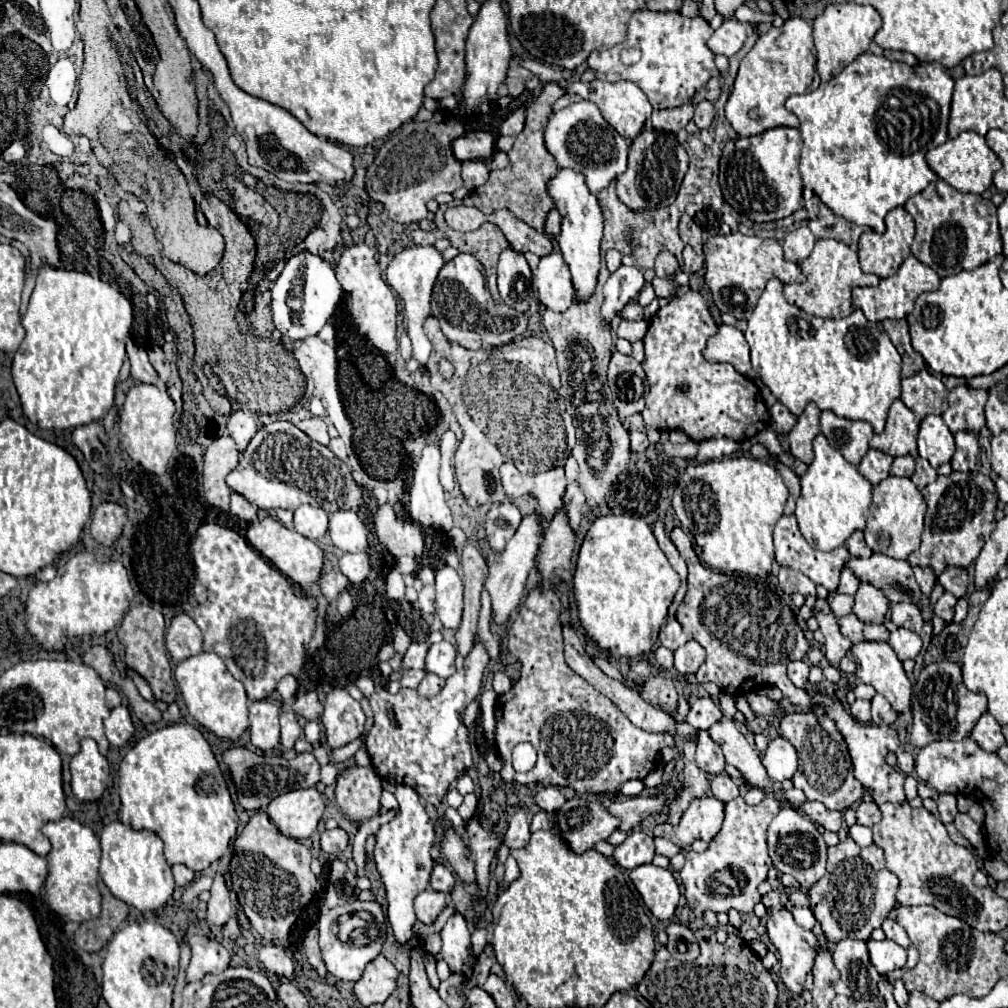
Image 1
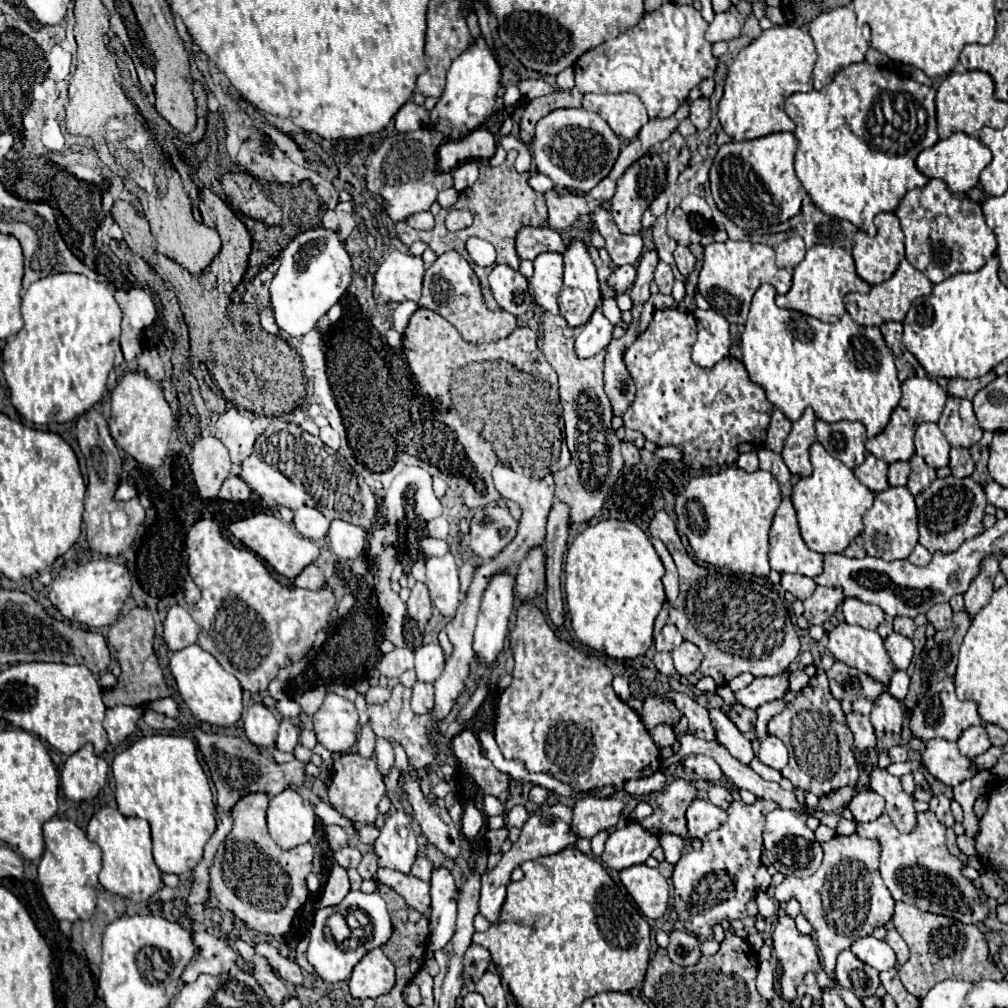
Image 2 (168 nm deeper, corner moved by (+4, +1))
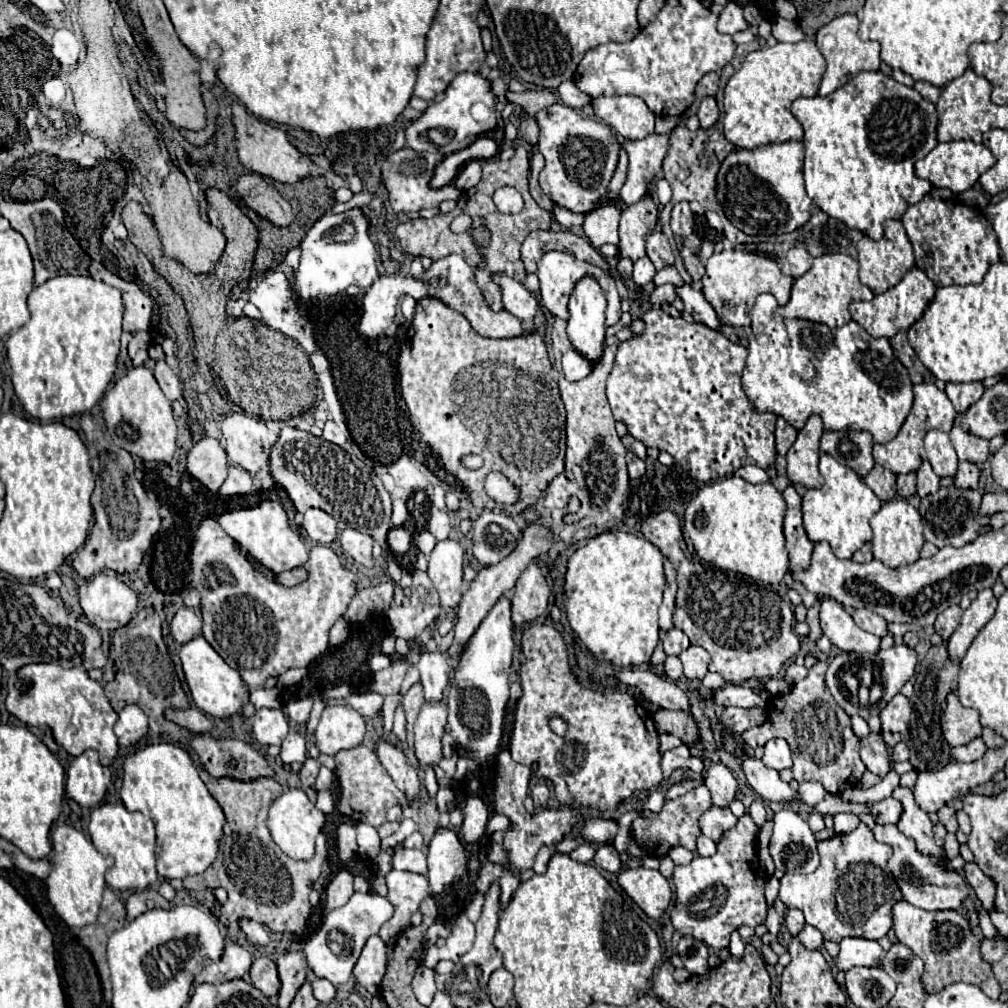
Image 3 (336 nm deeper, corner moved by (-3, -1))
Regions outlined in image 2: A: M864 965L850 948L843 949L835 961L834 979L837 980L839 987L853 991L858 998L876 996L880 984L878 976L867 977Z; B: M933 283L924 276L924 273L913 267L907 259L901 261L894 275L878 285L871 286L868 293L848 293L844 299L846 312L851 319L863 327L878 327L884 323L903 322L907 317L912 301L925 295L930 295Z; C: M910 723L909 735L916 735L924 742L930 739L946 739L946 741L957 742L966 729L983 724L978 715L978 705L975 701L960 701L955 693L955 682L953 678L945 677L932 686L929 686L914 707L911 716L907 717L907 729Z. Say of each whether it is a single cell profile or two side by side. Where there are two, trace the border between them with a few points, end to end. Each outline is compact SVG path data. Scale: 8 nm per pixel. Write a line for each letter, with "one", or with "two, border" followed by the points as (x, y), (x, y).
A: one
B: one
C: one

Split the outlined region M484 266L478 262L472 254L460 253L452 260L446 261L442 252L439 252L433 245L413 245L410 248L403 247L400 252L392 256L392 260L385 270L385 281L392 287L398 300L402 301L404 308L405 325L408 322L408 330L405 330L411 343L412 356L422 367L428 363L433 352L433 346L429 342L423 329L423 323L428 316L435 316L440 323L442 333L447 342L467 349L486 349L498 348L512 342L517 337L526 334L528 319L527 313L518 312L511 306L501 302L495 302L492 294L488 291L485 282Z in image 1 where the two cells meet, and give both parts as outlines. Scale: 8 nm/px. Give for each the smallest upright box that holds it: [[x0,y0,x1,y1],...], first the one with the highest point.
[[385,245,446,367],[431,253,527,349]]

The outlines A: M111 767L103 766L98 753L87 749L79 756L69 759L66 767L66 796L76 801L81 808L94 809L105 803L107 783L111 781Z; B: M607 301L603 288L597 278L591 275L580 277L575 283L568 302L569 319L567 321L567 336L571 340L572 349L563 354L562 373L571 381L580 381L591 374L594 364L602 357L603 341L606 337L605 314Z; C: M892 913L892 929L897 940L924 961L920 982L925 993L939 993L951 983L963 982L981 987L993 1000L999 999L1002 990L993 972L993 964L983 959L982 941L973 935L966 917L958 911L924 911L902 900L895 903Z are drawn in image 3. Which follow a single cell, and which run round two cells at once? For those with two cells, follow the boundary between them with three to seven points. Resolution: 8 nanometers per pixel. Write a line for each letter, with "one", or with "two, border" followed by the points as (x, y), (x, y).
A: one
B: two, border (572, 348), (574, 347), (594, 363)
C: one

